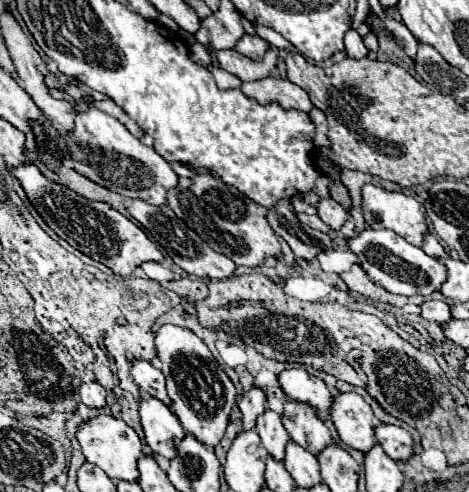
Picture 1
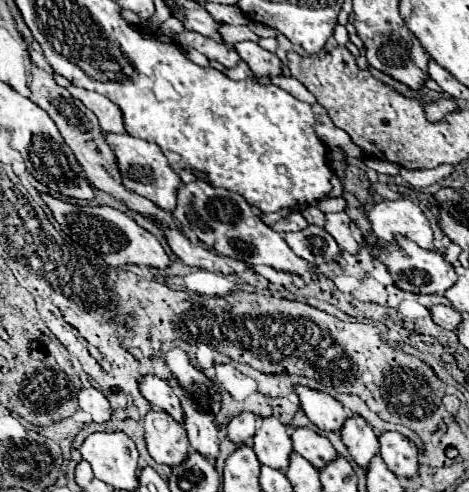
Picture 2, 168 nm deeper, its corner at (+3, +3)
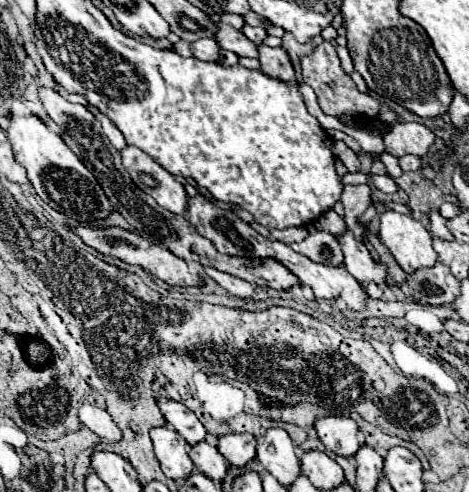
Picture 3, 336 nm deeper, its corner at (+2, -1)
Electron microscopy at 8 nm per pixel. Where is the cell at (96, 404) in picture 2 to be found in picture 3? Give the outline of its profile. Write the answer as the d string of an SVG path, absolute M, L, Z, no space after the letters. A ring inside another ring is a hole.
M83 404L79 408L79 420L83 426L87 426L99 438L103 438L111 444L117 444L123 438L123 432L119 430L119 426L111 420L107 410L103 410L103 408L97 408L93 404Z

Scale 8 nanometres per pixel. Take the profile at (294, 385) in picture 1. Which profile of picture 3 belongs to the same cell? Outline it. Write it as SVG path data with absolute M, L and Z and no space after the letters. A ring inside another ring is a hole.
M327 416L315 422L315 430L325 448L337 456L355 456L361 448L359 426L351 418L343 416Z

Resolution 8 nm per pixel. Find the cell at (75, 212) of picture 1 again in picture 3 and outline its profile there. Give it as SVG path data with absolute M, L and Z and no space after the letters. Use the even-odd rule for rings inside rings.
M75 226L73 232L91 248L99 250L101 254L109 254L109 256L115 256L127 264L137 264L145 270L149 270L155 278L171 284L171 286L203 286L203 278L199 274L193 274L189 272L187 264L183 258L171 254L167 248L163 246L157 246L129 230L123 230L123 228L85 228L85 226Z

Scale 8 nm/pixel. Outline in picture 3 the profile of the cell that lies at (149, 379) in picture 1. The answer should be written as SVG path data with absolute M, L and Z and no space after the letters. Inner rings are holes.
M159 400L159 410L163 412L165 420L185 438L187 444L195 446L207 438L205 426L185 404L173 400Z

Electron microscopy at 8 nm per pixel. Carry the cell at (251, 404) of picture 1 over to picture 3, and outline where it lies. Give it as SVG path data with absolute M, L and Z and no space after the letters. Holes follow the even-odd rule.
M227 434L217 442L217 450L225 456L229 466L245 468L255 460L255 438L251 434Z

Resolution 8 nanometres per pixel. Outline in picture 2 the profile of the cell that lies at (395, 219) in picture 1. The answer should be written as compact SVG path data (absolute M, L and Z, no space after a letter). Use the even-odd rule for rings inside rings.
M408 198L380 200L368 214L372 232L378 240L392 242L394 234L404 234L424 250L432 248L432 228L418 204Z

